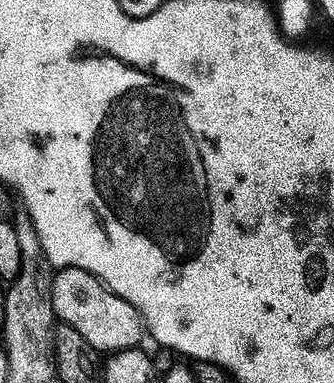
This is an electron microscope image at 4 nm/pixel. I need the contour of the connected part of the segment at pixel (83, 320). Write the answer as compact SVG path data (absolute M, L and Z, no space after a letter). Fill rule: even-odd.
M61 268L55 273L53 278L53 308L56 311L57 321L78 330L78 334L82 334L82 338L86 338L88 345L97 353L111 354L125 352L131 348L140 348L142 344L140 339L145 339L146 336L144 319L138 314L138 310L134 310L134 306L130 306L130 302L126 302L121 296L111 292L101 280L94 278L92 274L84 270Z

